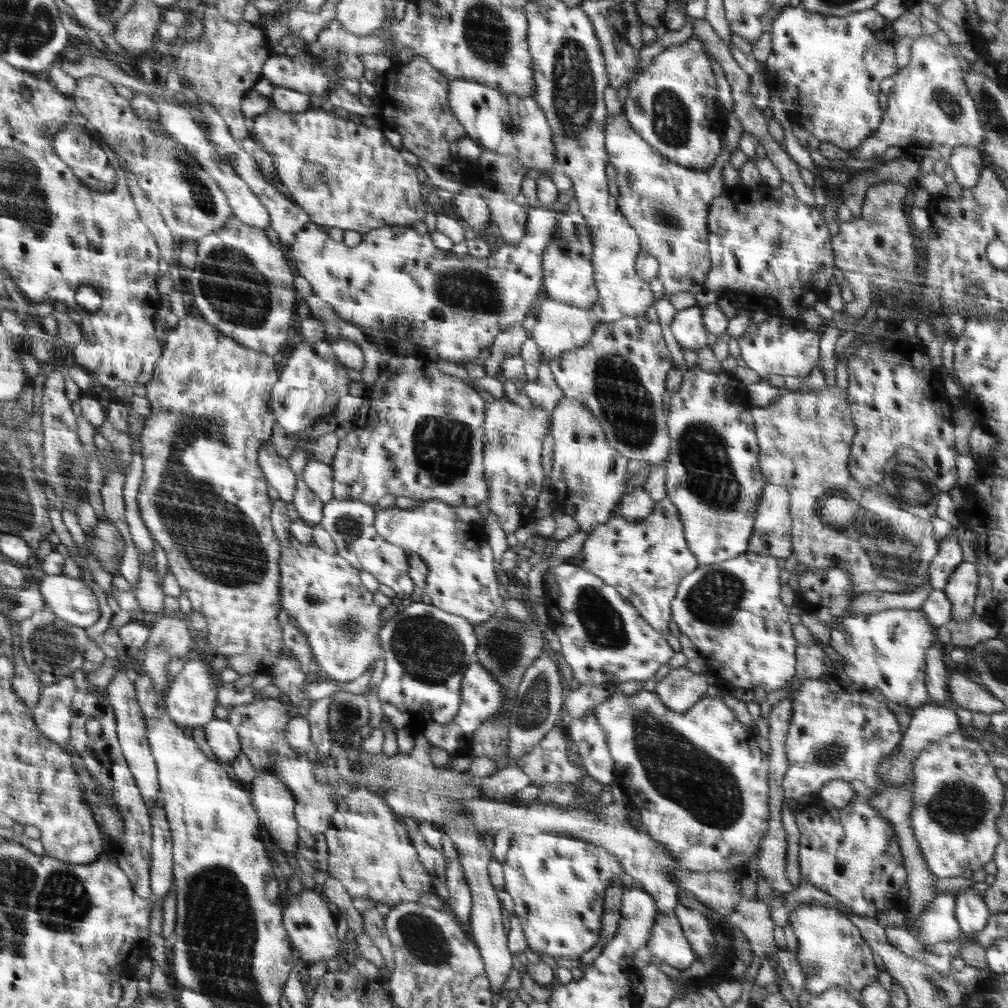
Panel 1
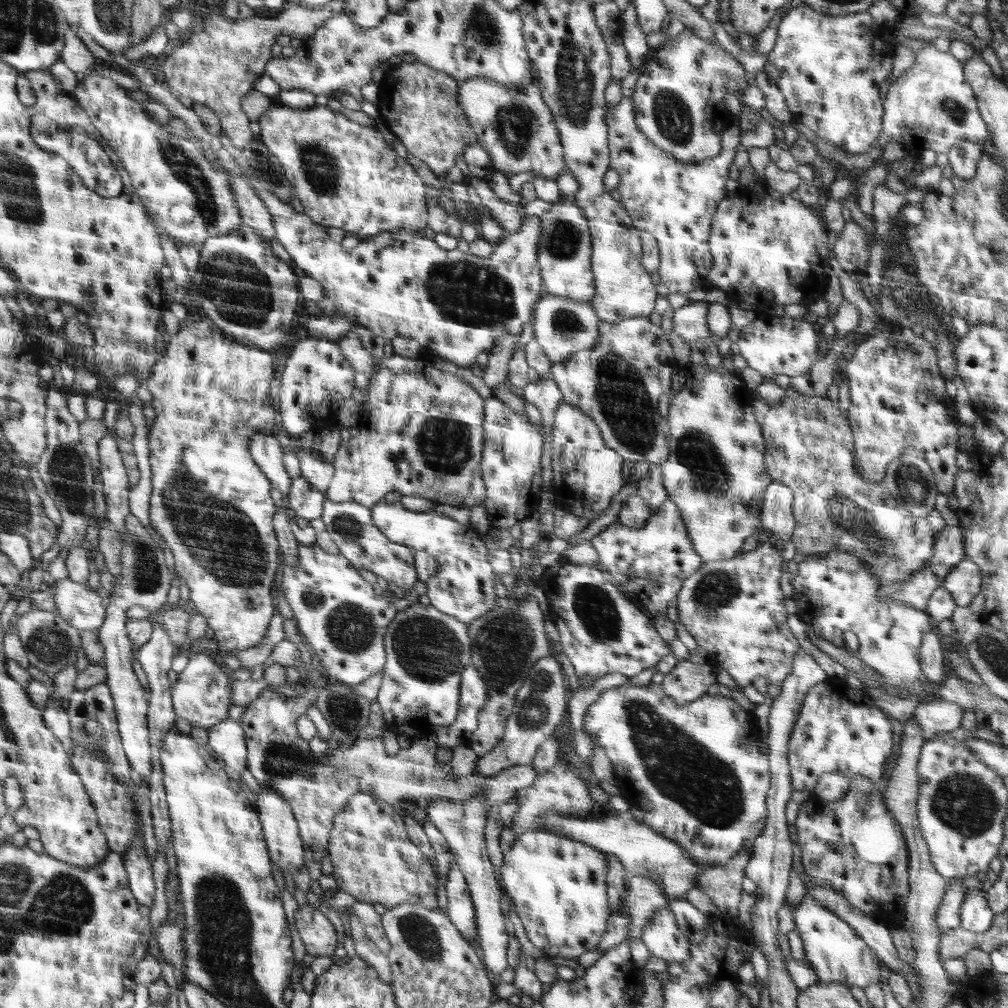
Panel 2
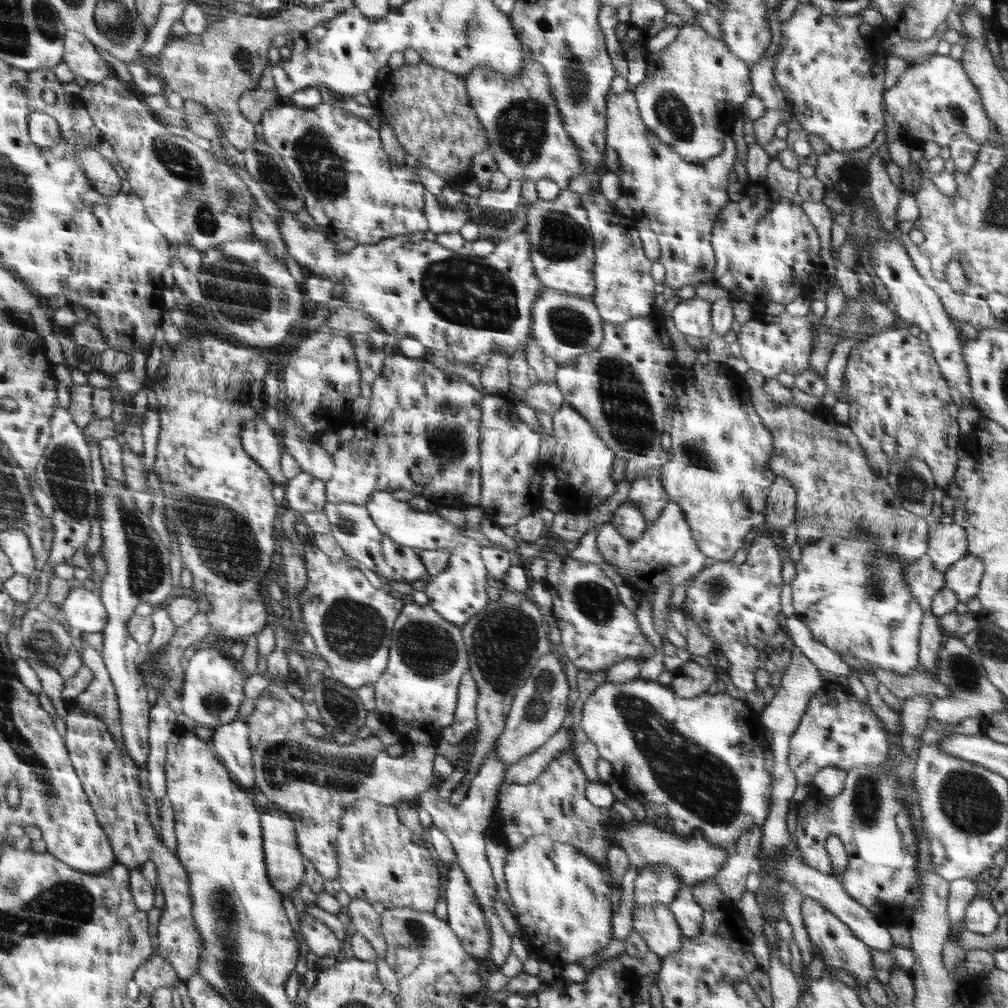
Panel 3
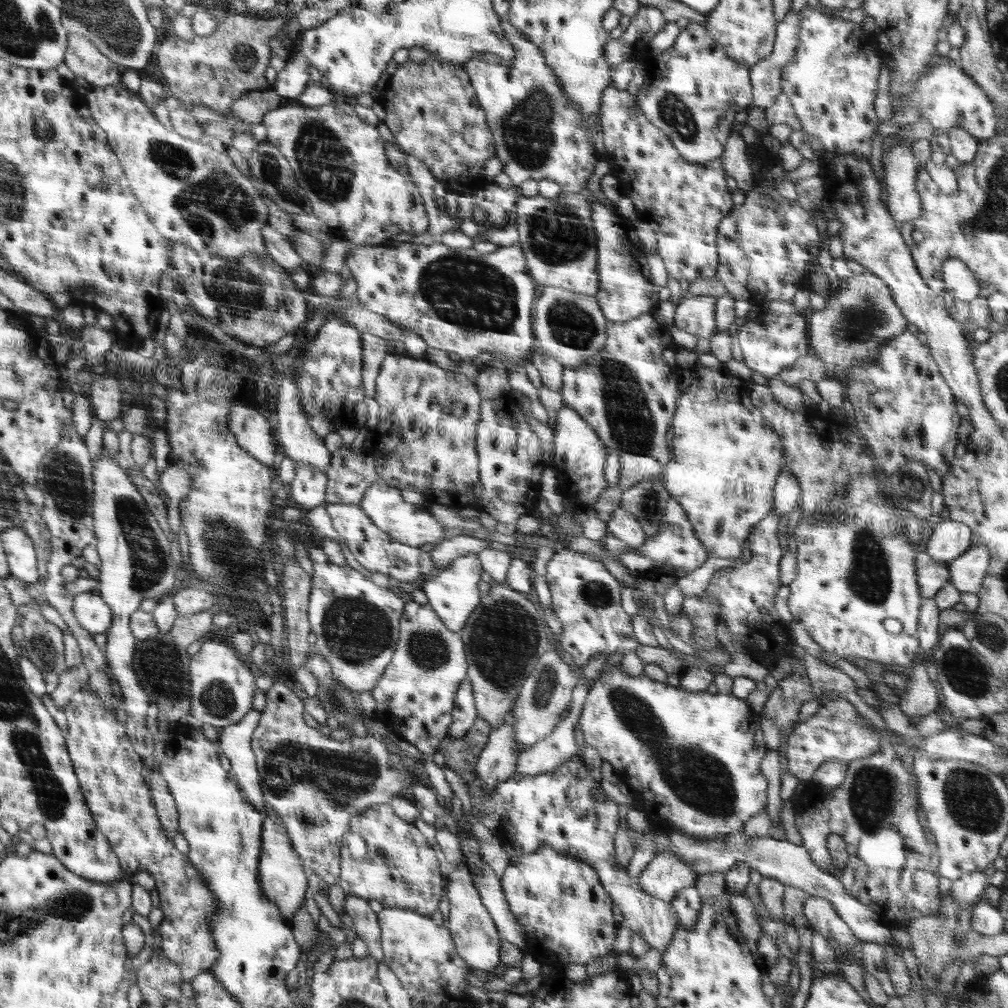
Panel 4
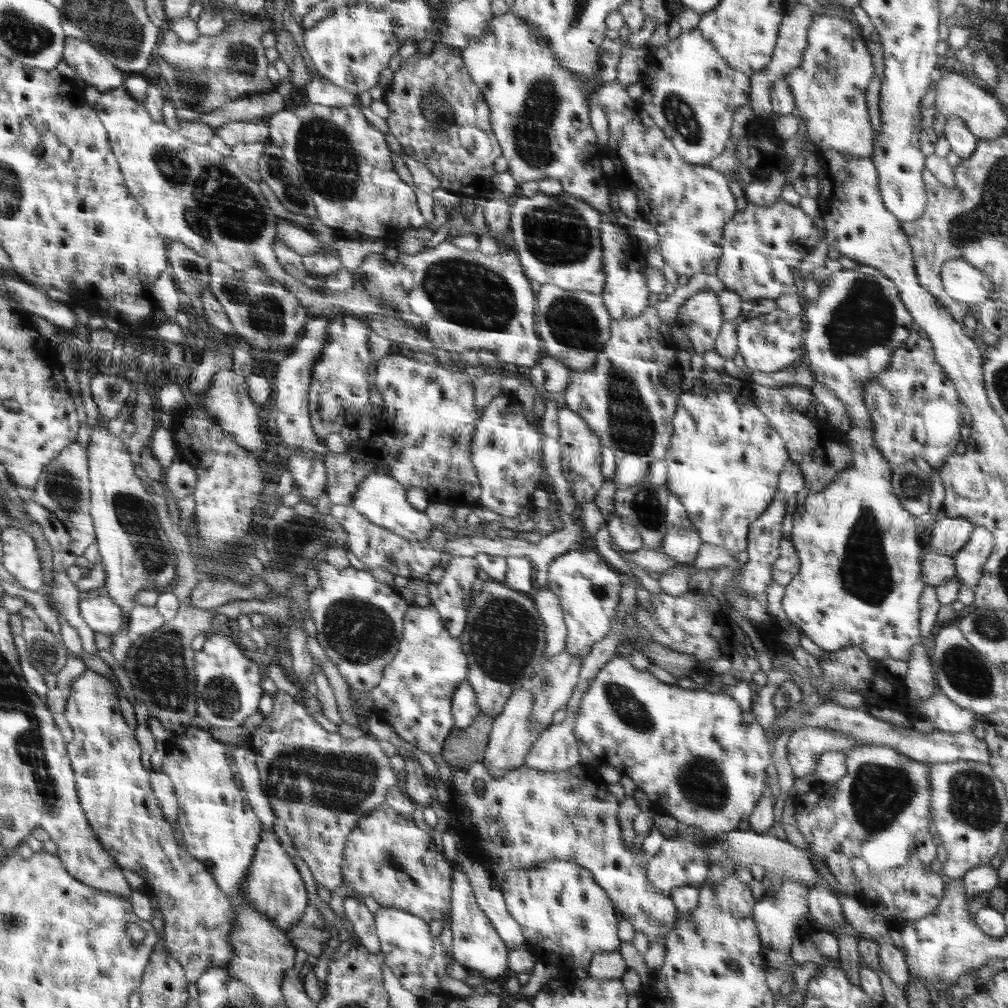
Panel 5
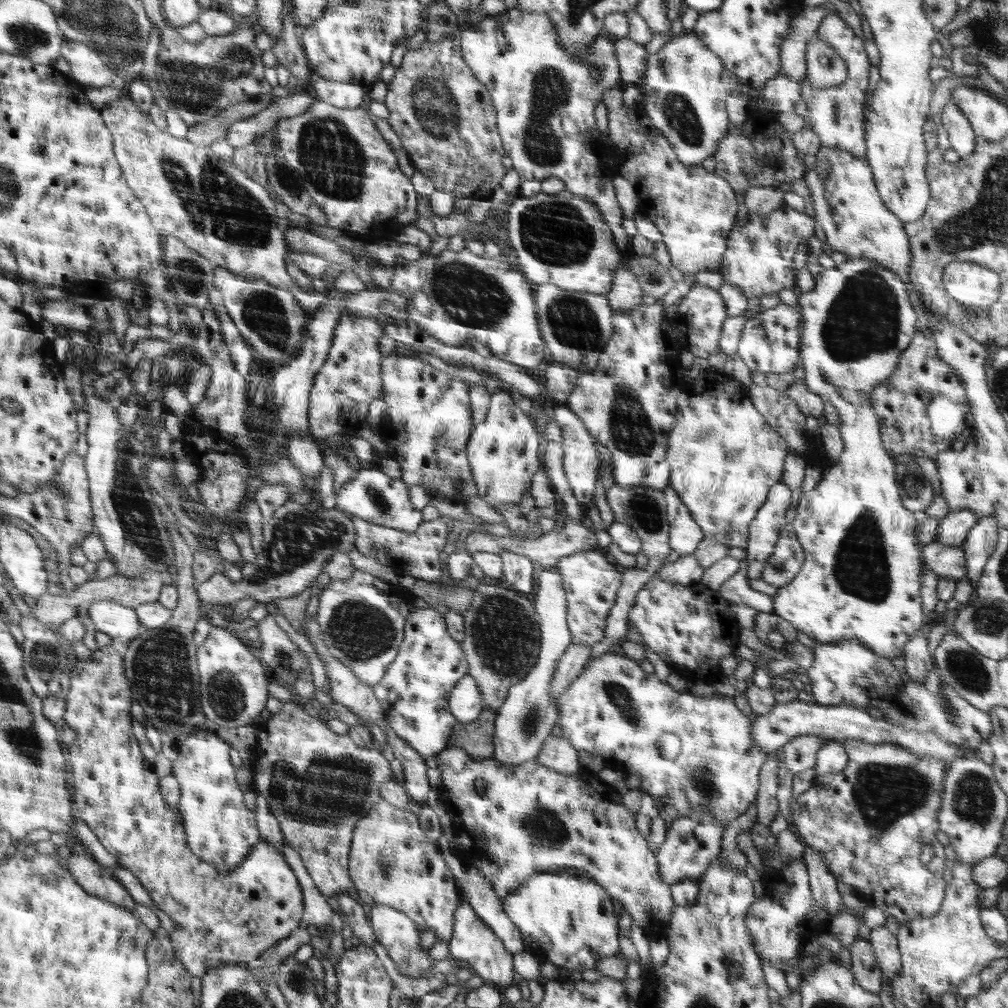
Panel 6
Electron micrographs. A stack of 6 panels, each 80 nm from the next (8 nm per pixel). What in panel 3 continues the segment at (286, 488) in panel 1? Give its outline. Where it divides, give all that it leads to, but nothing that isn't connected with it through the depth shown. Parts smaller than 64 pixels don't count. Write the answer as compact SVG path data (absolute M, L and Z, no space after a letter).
M264 419L247 420L243 426L242 442L245 450L254 458L266 471L274 482L280 487L288 481L281 469L281 456L284 448L280 438L276 437Z

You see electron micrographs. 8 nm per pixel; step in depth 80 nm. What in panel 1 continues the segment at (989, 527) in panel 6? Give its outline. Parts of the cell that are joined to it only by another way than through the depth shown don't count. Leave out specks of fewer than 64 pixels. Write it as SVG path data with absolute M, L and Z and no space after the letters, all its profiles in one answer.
M962 561L950 575L945 593L951 602L951 620L967 620L974 614L974 600L978 590L976 563Z

